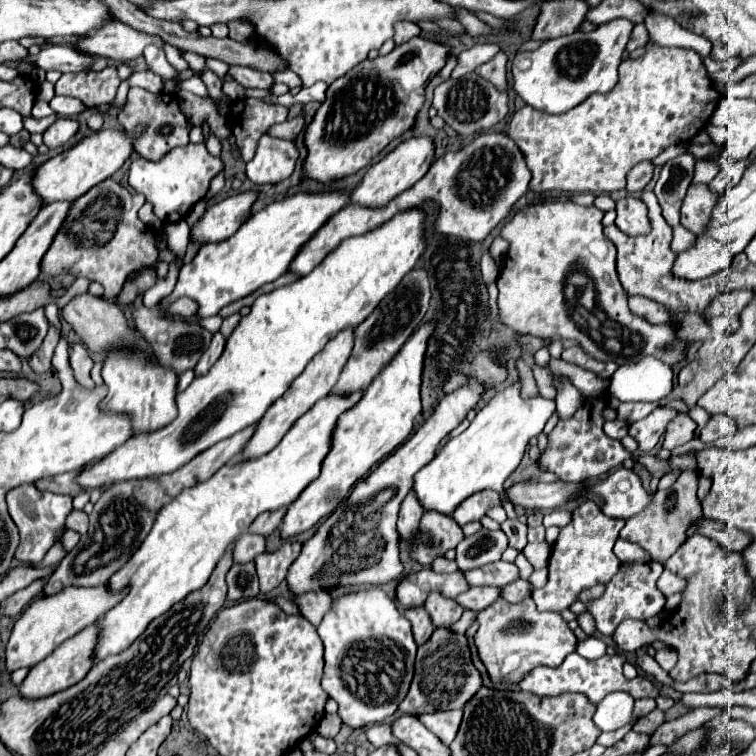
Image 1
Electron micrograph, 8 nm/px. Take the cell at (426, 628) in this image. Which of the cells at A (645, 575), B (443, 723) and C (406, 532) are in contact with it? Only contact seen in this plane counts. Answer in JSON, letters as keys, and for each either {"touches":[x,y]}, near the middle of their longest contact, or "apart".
{"A":"apart","B":"apart","C":"apart"}

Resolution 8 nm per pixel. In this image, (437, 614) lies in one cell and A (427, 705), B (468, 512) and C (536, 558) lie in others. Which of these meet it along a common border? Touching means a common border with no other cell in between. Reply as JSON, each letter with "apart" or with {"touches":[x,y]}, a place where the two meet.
{"A":{"touches":[442,627]},"B":"apart","C":"apart"}

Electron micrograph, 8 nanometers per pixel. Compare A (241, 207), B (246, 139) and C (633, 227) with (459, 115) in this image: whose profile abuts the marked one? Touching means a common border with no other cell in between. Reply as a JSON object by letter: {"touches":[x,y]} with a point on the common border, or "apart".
{"A":"apart","B":"apart","C":"apart"}

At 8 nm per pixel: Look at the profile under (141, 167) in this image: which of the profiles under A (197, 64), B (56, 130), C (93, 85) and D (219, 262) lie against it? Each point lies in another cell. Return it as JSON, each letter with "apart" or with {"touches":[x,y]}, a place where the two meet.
{"A":"apart","B":"apart","C":"apart","D":"apart"}

